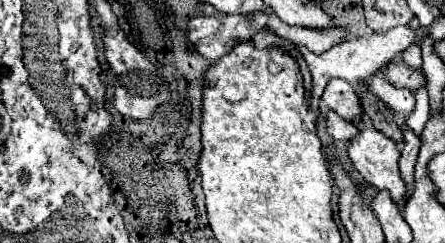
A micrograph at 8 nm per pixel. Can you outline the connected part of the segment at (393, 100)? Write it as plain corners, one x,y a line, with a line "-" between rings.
373,73
369,79
365,79
365,83
371,93
375,93
393,111
403,113
403,117
407,117
415,109
415,97
411,97
411,93
403,93
403,89
395,89
395,85
387,85
387,81
379,77
379,73

